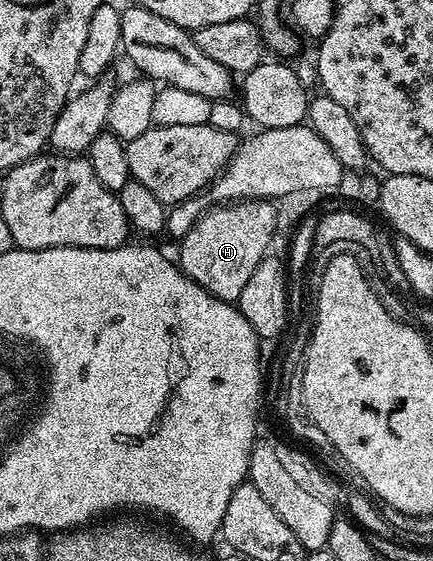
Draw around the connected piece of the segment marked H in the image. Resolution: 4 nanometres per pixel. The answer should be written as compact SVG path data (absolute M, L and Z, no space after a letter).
M244 199L211 206L194 222L190 232L181 236L182 248L176 254L176 259L182 272L225 303L237 304L244 285L248 285L248 277L252 277L256 265L260 265L260 261L267 258L269 251L266 250L274 239L274 226L278 223L278 211L274 207L277 206L269 199Z

